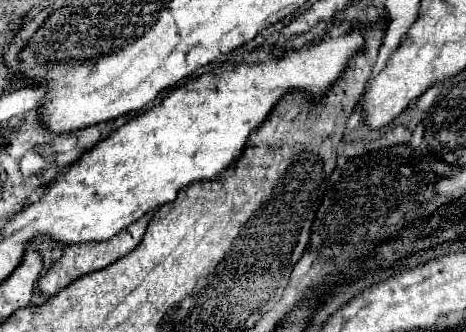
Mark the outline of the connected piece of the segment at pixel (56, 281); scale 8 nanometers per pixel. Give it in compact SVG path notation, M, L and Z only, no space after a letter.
M146 213L146 217L142 217L142 221L134 221L134 225L130 225L130 229L122 229L122 233L118 233L118 237L112 237L110 241L102 241L102 243L74 243L74 245L68 245L64 249L64 255L50 267L50 271L40 277L38 281L38 287L42 293L48 293L48 295L56 295L60 289L64 289L66 285L70 285L74 279L90 273L90 271L98 271L102 267L108 267L112 265L114 261L118 261L120 257L124 257L126 253L130 253L140 241L142 241L142 235L146 231L146 225L148 221L152 219L154 213Z

